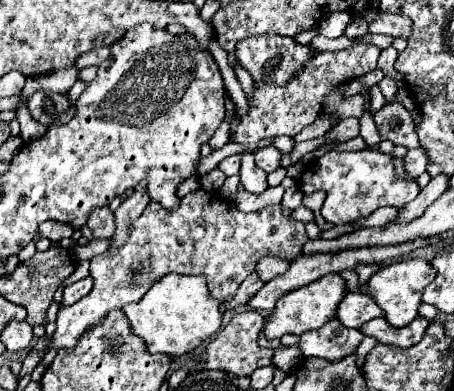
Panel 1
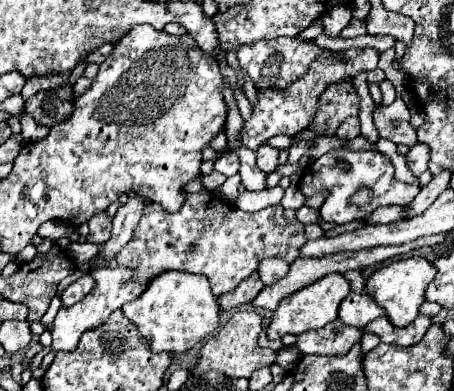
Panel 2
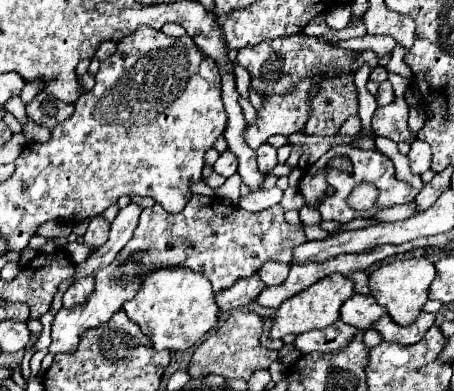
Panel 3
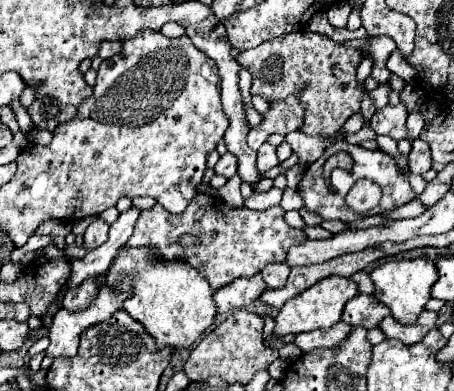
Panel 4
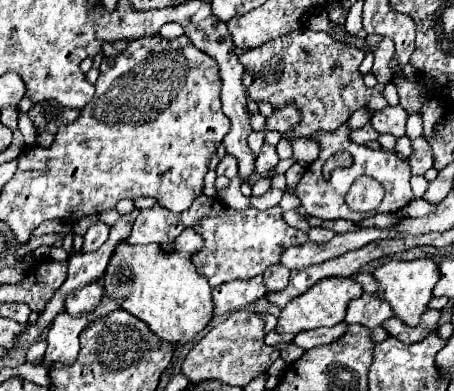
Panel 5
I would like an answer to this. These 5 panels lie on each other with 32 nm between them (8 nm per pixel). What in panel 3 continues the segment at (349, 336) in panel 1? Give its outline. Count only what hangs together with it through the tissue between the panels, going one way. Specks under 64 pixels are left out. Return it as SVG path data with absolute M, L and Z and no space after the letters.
M336 320L334 324L330 324L324 330L316 330L316 332L304 332L300 336L296 336L294 346L302 352L302 354L310 354L310 352L324 352L324 354L332 354L332 352L340 352L344 350L354 338L356 338L358 330L344 324L342 320Z

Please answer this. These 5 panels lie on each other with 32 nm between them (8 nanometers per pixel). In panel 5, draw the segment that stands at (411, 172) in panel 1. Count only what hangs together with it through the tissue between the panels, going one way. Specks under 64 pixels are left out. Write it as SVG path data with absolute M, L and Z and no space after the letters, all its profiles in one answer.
M420 136L416 140L412 140L412 154L408 156L408 162L410 162L410 170L412 174L424 174L426 170L432 168L434 160L432 160L432 150L430 146L426 144L426 140Z

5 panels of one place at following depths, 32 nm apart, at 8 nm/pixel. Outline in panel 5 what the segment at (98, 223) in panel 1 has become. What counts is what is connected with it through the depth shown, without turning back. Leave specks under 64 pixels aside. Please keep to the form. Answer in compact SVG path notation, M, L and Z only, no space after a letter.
M94 222L88 232L84 234L84 252L100 248L108 240L108 226L104 222Z

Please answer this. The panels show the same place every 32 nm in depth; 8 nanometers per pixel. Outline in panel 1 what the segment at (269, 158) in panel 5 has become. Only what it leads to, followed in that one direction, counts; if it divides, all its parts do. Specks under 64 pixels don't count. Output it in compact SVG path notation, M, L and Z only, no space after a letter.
M268 146L268 148L262 148L256 152L256 166L262 168L266 174L280 168L280 160L282 160L282 154L274 146Z

